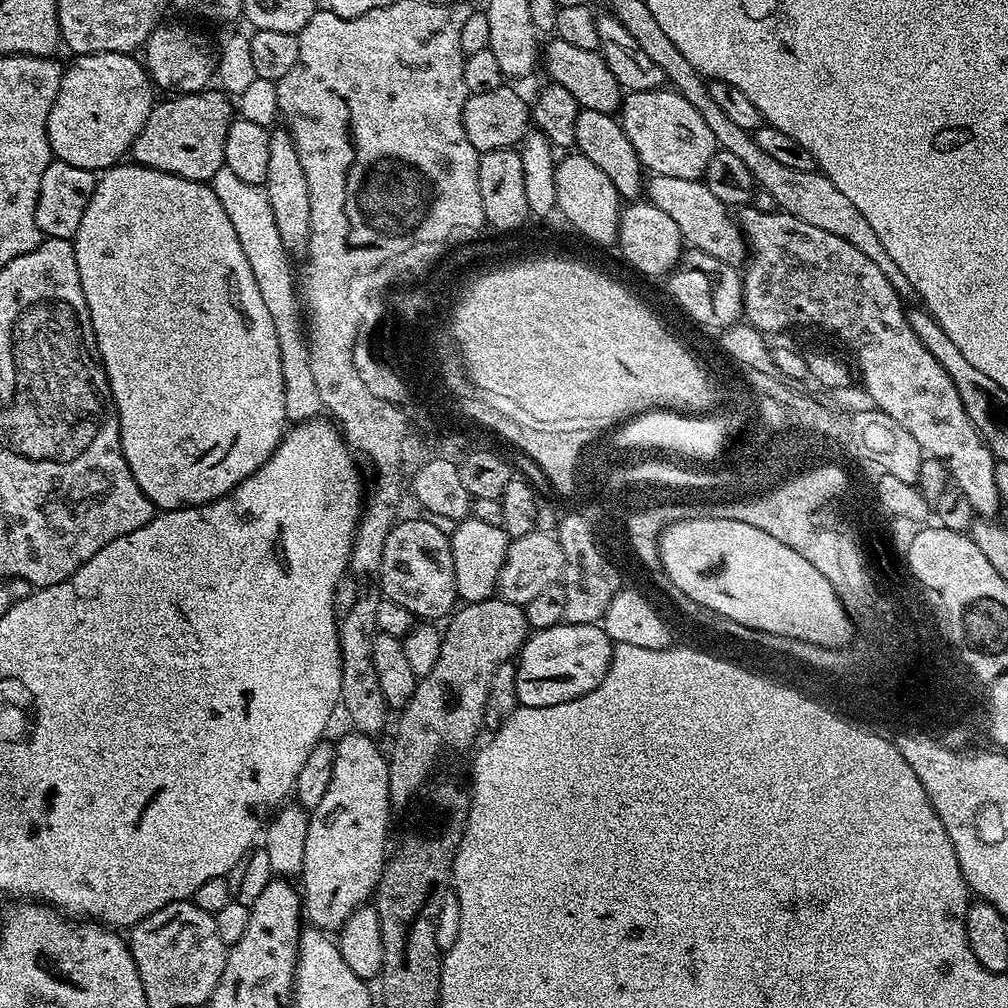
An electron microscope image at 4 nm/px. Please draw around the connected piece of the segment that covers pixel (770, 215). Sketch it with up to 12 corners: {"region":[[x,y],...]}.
{"region":[[739,209],[759,332],[817,328],[973,513],[997,457],[906,304],[843,238]]}

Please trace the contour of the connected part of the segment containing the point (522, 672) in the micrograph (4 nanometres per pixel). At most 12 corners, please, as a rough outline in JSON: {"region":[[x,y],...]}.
{"region":[[599,623],[535,629],[515,661],[519,707],[590,694],[614,641]]}

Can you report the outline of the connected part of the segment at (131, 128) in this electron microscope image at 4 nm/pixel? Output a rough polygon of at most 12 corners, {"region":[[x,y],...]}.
{"region":[[126,52],[77,55],[48,119],[55,159],[99,174],[154,107]]}

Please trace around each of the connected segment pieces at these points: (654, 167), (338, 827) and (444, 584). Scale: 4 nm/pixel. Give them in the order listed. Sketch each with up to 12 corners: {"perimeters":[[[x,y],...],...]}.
{"perimeters":[[[668,86],[627,93],[618,119],[657,176],[701,179],[718,151]],[[335,741],[311,809],[302,912],[335,933],[373,899],[388,844],[388,762]],[[436,521],[393,525],[383,599],[438,622],[458,602],[452,543]]]}

